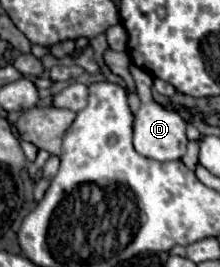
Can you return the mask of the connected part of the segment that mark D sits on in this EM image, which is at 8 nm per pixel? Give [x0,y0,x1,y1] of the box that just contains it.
[129,64,187,161]

